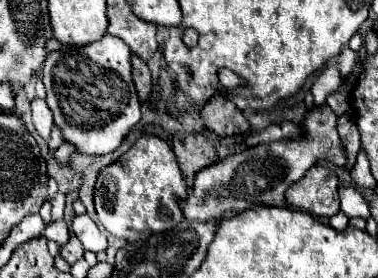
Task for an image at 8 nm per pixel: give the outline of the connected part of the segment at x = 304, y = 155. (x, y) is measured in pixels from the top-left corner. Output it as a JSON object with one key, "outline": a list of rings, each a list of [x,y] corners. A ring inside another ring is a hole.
{"outline":[[[329,105],[313,107],[303,123],[305,137],[293,141],[277,141],[257,147],[247,147],[241,153],[233,153],[219,163],[207,165],[195,175],[195,183],[189,195],[181,201],[183,217],[189,221],[221,221],[231,213],[241,213],[249,207],[257,205],[285,205],[285,191],[297,183],[309,167],[317,163],[317,159],[333,161],[335,165],[345,167],[345,147],[335,129],[337,115],[329,109]],[[271,177],[271,185],[255,185],[255,181],[267,181]]]}

